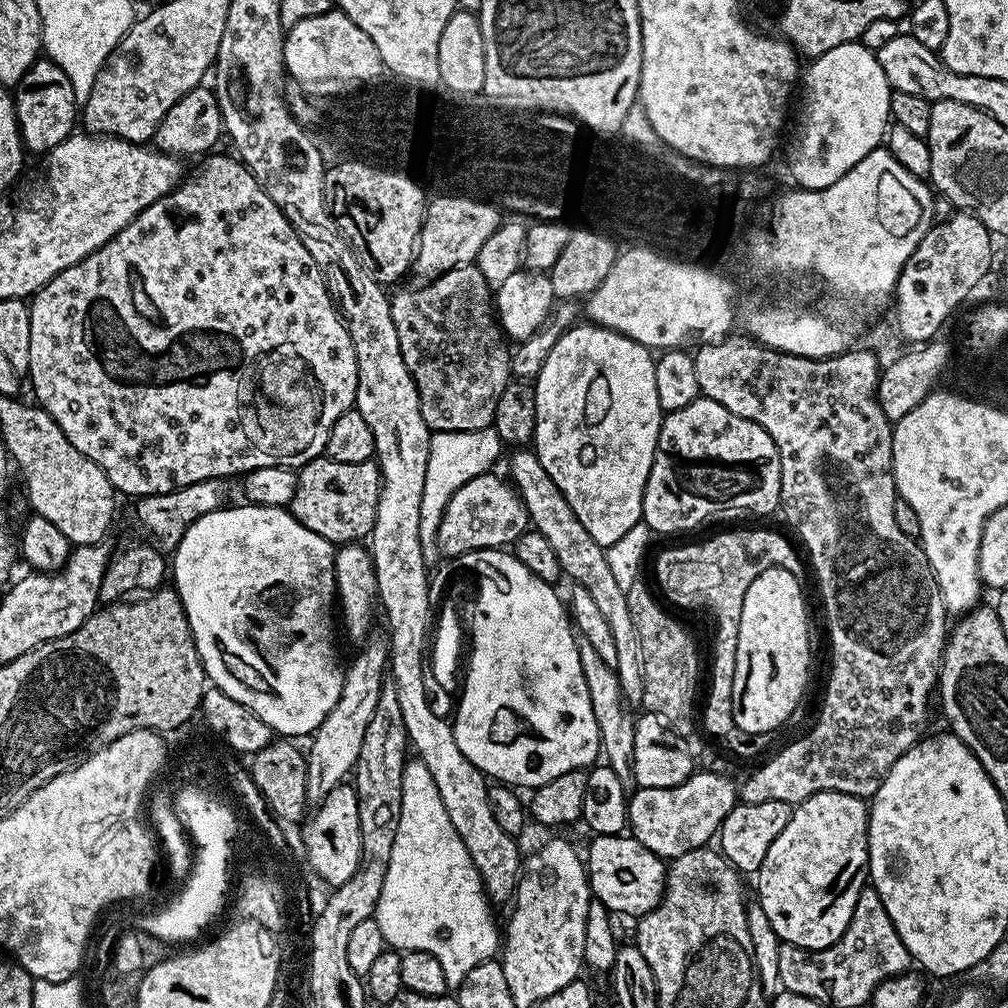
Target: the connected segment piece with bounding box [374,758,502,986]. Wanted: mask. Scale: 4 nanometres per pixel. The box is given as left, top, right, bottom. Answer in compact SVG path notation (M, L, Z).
M412 758L404 765L402 778L402 814L398 818L398 834L394 834L394 850L390 853L390 866L386 870L386 882L382 882L382 894L374 919L384 935L385 945L396 950L413 952L422 950L434 954L442 962L449 986L458 986L474 966L493 959L502 948L502 932L492 921L488 910L490 902L484 891L478 870L462 842L458 830L450 823L450 814L438 798L438 786L430 778L430 770L419 758Z

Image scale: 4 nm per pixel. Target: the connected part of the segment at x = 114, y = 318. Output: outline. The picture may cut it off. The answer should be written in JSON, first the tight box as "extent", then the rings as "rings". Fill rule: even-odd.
{"extent":[26,155,358,498],"rings":[[[205,155],[199,161],[199,163],[201,162],[200,170],[195,177],[192,176],[189,180],[188,177],[181,179],[172,191],[155,200],[150,206],[146,206],[146,210],[142,210],[142,214],[134,217],[117,236],[110,238],[110,242],[106,242],[101,248],[94,250],[82,262],[62,270],[50,282],[46,282],[46,286],[38,289],[28,304],[28,313],[30,314],[30,362],[28,363],[26,376],[27,379],[32,379],[32,388],[36,391],[37,398],[40,399],[37,400],[39,407],[43,408],[45,412],[49,412],[54,418],[54,422],[58,422],[62,434],[66,434],[66,438],[70,438],[70,446],[74,446],[74,450],[78,450],[78,454],[86,454],[86,458],[90,458],[90,462],[98,465],[106,474],[108,481],[112,483],[112,487],[116,489],[117,493],[123,495],[125,492],[128,496],[143,498],[157,496],[158,494],[170,494],[174,490],[197,484],[203,480],[224,480],[229,478],[228,476],[236,475],[239,477],[241,474],[247,474],[259,468],[291,468],[298,470],[306,462],[310,462],[327,449],[329,430],[334,426],[334,422],[338,422],[341,414],[349,411],[356,402],[358,362],[354,354],[354,342],[350,342],[348,328],[344,325],[337,305],[328,292],[323,271],[316,265],[314,258],[310,258],[310,250],[306,250],[306,246],[302,246],[302,238],[294,230],[292,223],[282,214],[282,210],[278,210],[278,206],[270,198],[270,194],[266,194],[260,189],[252,171],[235,155],[216,155]]]}

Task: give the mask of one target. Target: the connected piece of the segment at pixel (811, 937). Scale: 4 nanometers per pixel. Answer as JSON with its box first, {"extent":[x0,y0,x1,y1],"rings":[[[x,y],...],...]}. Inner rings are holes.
{"extent":[755,792,870,950],"rings":[[[816,792],[810,798],[806,798],[801,804],[795,805],[792,809],[792,817],[790,822],[786,822],[786,830],[782,830],[782,834],[778,834],[778,838],[774,838],[774,843],[770,846],[770,850],[763,860],[760,871],[755,873],[756,880],[756,896],[755,899],[762,906],[762,910],[766,910],[766,918],[770,918],[770,926],[774,926],[774,930],[779,934],[781,941],[785,945],[791,946],[796,950],[815,950],[817,948],[829,948],[834,942],[838,942],[838,938],[846,930],[846,926],[850,922],[850,918],[854,914],[854,906],[858,902],[858,894],[866,886],[868,875],[868,814],[870,808],[867,803],[859,796],[851,796],[850,794],[842,794],[841,792]]]}

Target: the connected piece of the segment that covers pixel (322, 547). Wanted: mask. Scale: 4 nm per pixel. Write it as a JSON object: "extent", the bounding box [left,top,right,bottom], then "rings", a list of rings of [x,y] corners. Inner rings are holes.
{"extent":[170,502,345,738],"rings":[[[247,502],[241,505],[241,508],[231,508],[231,506],[218,508],[190,525],[171,553],[170,580],[180,596],[184,613],[190,622],[190,630],[204,667],[205,677],[215,687],[230,694],[234,702],[242,702],[242,706],[254,710],[254,714],[258,714],[258,718],[262,718],[262,722],[266,722],[266,726],[270,726],[273,733],[284,738],[297,738],[296,736],[304,735],[307,737],[315,733],[321,722],[330,714],[330,710],[334,710],[344,685],[345,669],[342,664],[340,668],[340,656],[336,653],[336,628],[332,625],[332,612],[334,616],[334,605],[338,600],[334,545],[326,538],[314,534],[314,530],[306,530],[306,526],[299,524],[287,507],[271,508]]]}

